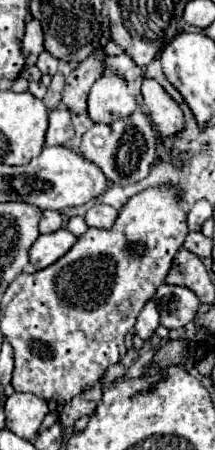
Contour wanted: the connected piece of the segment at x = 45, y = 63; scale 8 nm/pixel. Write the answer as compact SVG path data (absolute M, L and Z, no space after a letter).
M42 52L38 56L36 66L42 70L42 74L52 74L54 76L58 72L58 60L52 54L48 54L48 52Z

